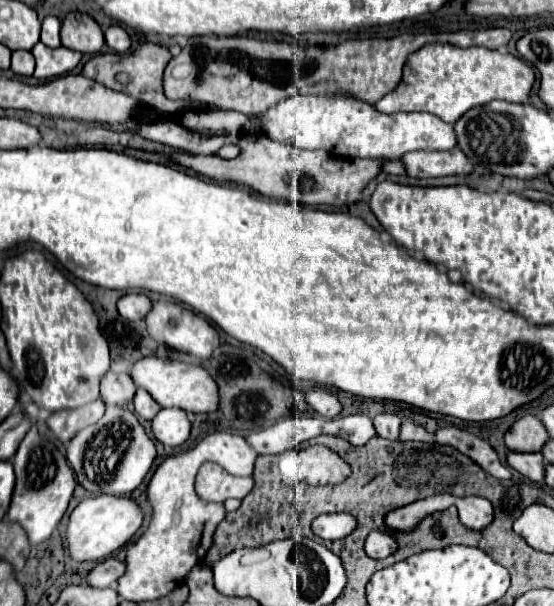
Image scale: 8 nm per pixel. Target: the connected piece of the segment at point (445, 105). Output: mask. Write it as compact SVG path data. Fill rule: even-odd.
M430 42L408 56L398 86L380 98L374 108L386 114L392 112L432 112L448 124L454 124L466 110L482 106L490 100L522 102L534 82L534 70L520 58L488 50L482 46L458 48L454 44Z

